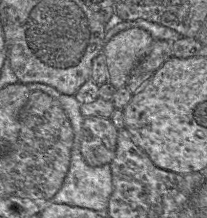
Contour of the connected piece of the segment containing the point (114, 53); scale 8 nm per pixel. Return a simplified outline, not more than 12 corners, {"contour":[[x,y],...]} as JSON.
{"contour":[[130,28],[105,43],[108,82],[126,86],[153,41]]}

